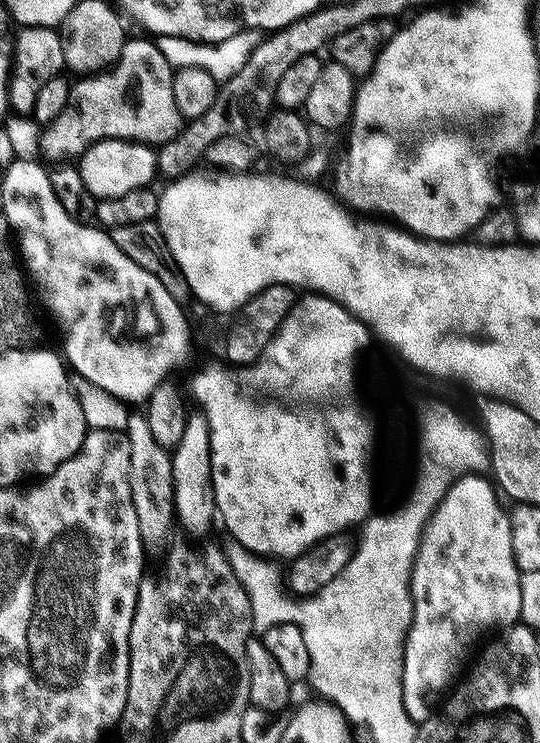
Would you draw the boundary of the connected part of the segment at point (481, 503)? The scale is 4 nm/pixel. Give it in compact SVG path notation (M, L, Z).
M480 474L459 476L449 486L438 507L433 508L428 517L412 563L412 576L408 580L412 591L412 621L408 627L408 637L404 640L402 702L406 706L406 714L417 722L429 720L432 713L437 711L442 697L461 675L460 663L468 647L491 628L511 628L521 619L520 611L524 608L524 592L520 589L522 573L516 567L510 546L508 512L500 505L501 497L493 481L488 478L483 480L482 477Z

